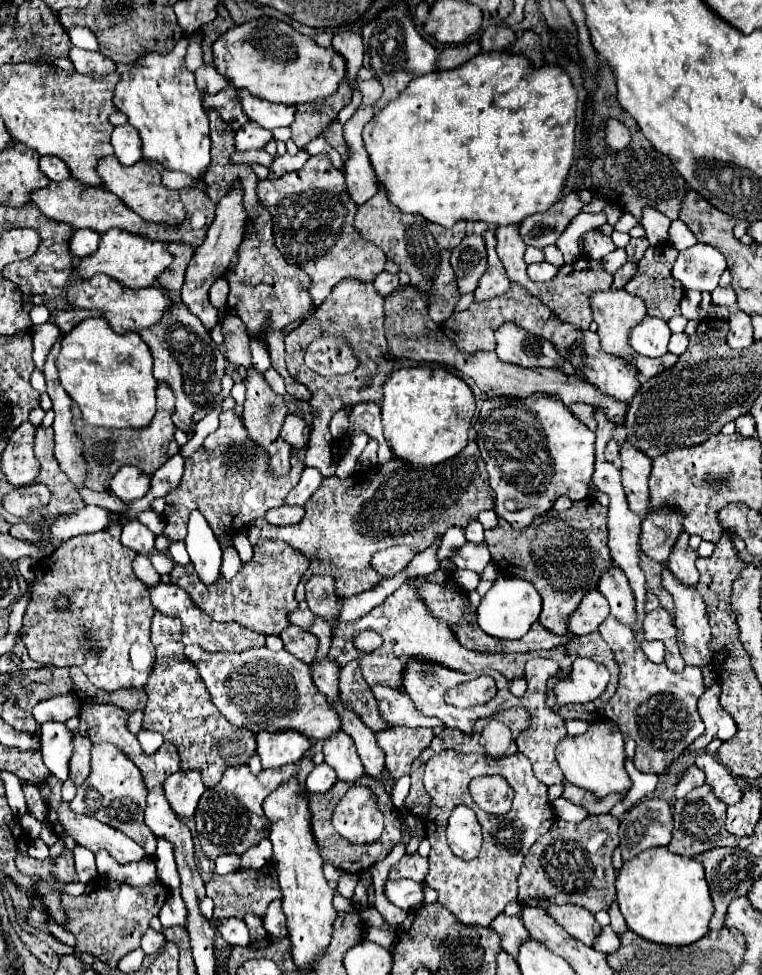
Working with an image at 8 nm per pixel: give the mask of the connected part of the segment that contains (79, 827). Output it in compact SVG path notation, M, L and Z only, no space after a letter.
M50 776L46 782L52 786L52 796L48 800L48 824L50 824L50 828L52 828L54 834L58 834L58 836L72 836L76 840L76 844L80 844L80 846L84 846L84 848L88 848L92 852L96 852L100 848L106 848L114 856L114 860L118 864L140 862L144 858L142 846L136 844L134 840L130 840L128 836L124 836L122 832L110 828L108 824L98 822L96 818L90 818L90 816L84 816L84 814L74 814L70 810L70 804L60 798L60 786L62 786L62 782L58 782L54 776Z

